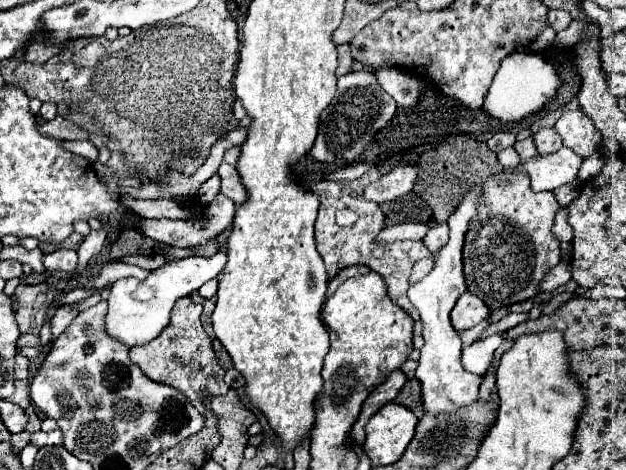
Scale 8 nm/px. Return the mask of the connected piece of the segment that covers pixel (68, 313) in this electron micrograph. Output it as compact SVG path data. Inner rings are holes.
M61 305L61 307L55 311L55 315L49 319L49 323L51 323L51 343L49 343L49 345L55 343L55 339L65 331L65 327L73 321L73 317L75 317L77 313L79 313L79 311L77 311L73 305Z

